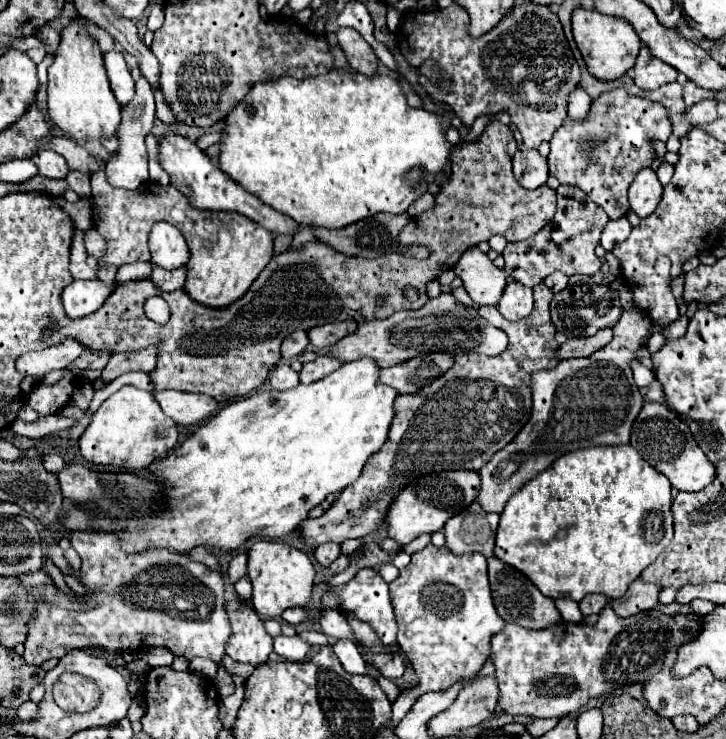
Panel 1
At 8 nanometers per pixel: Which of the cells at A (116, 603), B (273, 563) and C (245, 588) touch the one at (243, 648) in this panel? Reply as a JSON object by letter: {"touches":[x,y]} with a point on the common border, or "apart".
{"A":{"touches":[230,627]},"B":{"touches":[256,611]},"C":{"touches":[244,600]}}

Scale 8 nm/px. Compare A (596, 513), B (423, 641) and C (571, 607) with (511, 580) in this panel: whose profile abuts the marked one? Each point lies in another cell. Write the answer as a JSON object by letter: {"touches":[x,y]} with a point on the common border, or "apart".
{"A":{"touches":[526,575]},"B":{"touches":[491,595]},"C":{"touches":[557,609]}}

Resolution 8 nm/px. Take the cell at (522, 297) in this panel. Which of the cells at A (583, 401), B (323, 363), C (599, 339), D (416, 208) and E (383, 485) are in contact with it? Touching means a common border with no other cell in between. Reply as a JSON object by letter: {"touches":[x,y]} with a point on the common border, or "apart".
{"A":"apart","B":"apart","C":"apart","D":"apart","E":{"touches":[522,318]}}

